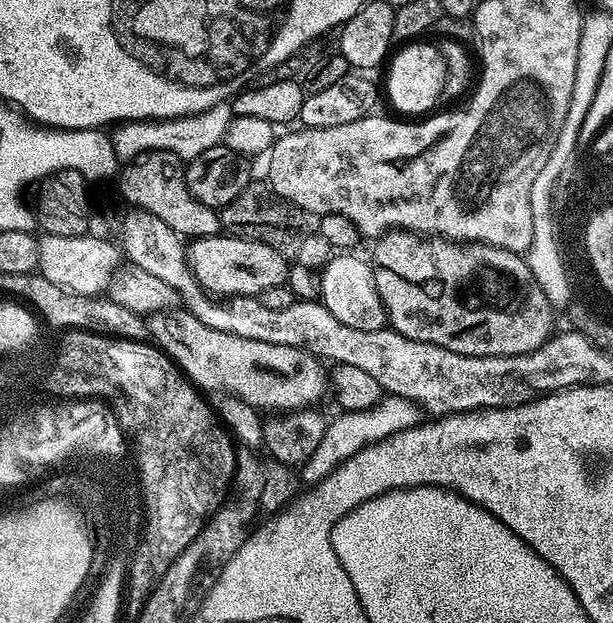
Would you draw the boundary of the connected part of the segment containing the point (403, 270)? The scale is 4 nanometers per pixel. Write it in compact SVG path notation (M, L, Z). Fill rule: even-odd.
M406 230L384 232L374 241L369 263L375 274L377 294L385 306L389 324L405 338L453 350L466 356L520 356L537 350L552 335L551 300L537 286L533 270L520 253L492 244L424 238Z

